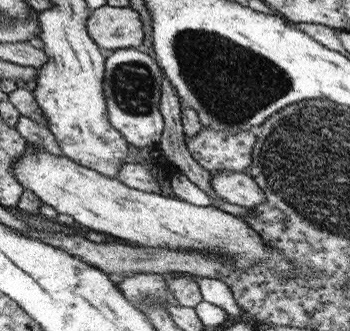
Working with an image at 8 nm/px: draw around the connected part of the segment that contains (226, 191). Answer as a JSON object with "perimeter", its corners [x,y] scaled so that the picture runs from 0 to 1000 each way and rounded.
{"perimeter":[[[626,514],[603,532],[609,577],[640,607],[709,631],[757,610],[757,583],[729,541],[697,517]]]}

